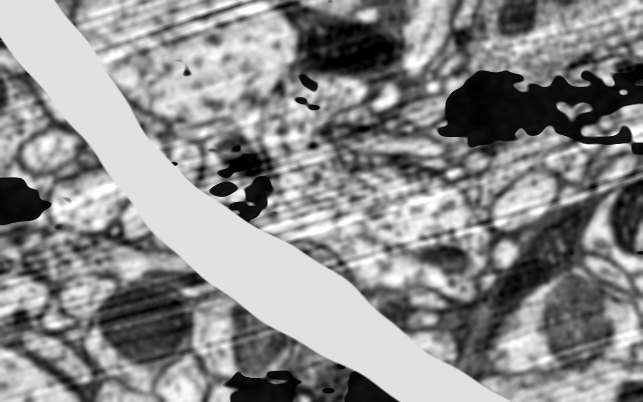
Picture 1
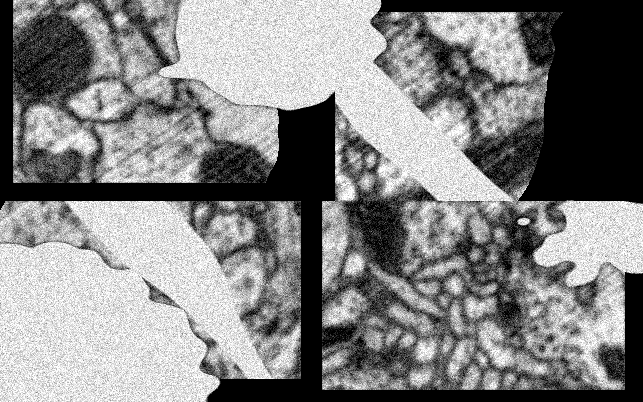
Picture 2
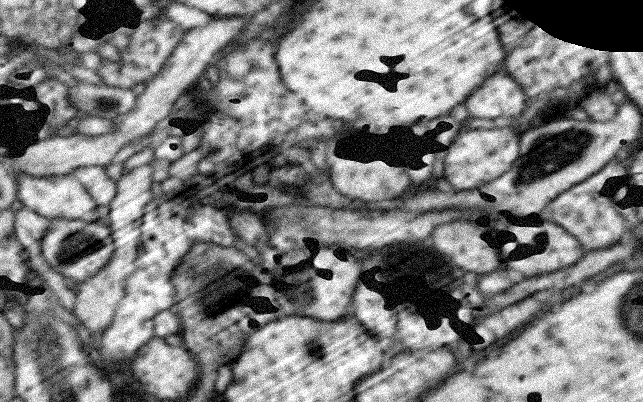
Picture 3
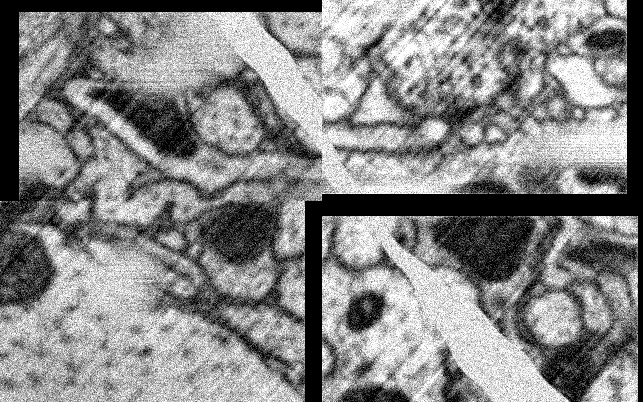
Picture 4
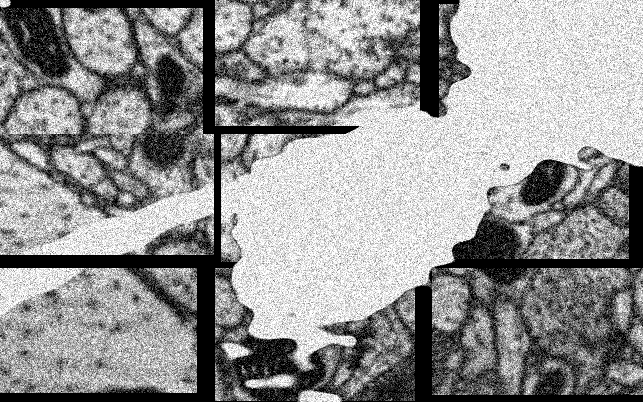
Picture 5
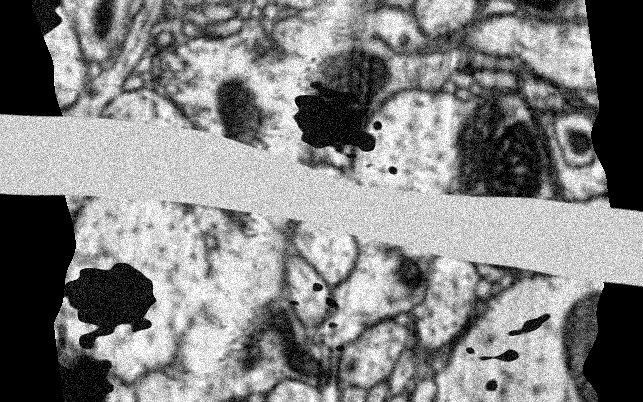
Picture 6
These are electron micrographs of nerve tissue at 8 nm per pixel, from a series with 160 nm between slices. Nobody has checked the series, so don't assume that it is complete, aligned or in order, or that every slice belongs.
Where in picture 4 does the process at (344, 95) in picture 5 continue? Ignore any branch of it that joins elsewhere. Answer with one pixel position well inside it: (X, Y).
(151, 120)

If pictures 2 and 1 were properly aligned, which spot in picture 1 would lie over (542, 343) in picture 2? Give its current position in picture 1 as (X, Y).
(458, 196)

